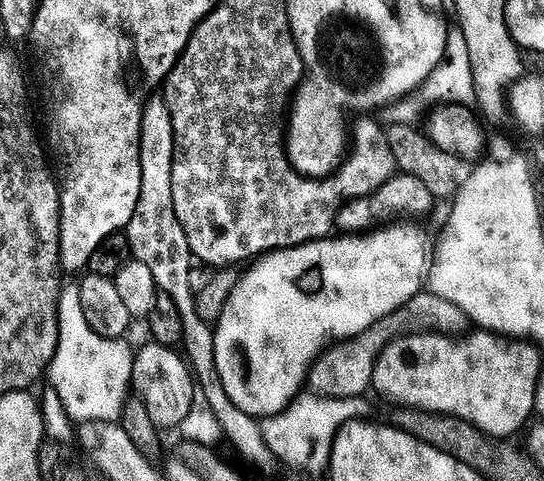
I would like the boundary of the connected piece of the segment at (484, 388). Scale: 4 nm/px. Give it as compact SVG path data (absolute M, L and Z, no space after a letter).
M477 333L461 340L411 336L391 342L374 366L373 389L391 398L398 408L456 417L474 425L490 439L512 439L528 422L526 378L509 341L496 333Z

